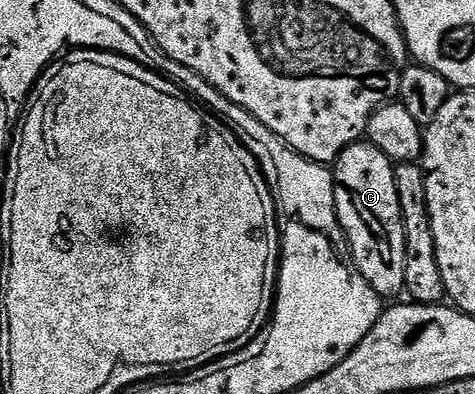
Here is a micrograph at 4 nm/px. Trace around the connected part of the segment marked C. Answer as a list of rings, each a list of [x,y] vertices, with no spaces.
[[[361,139],[356,144],[346,147],[346,151],[342,151],[342,155],[336,160],[332,169],[332,182],[336,184],[334,187],[336,217],[348,241],[352,264],[381,298],[388,299],[395,293],[403,294],[406,279],[406,235],[402,207],[398,203],[396,165],[386,155],[382,155],[378,147],[369,145],[367,140]]]

